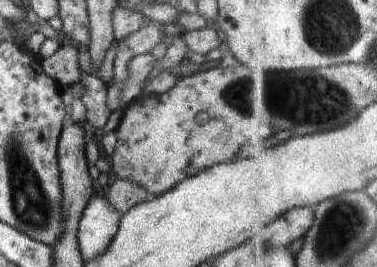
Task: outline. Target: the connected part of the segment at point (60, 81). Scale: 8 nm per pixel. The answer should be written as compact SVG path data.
M64 44L48 58L41 58L41 67L59 88L80 82L81 71L78 64L78 49Z

